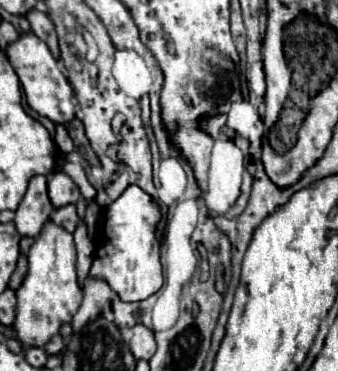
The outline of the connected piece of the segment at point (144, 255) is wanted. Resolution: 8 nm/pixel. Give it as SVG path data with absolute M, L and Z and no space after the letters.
M137 185L125 189L125 193L105 209L105 223L101 241L97 243L97 255L91 267L91 277L105 279L123 301L141 301L157 293L163 285L163 267L159 261L159 241L155 227L161 219L157 203L141 191Z

